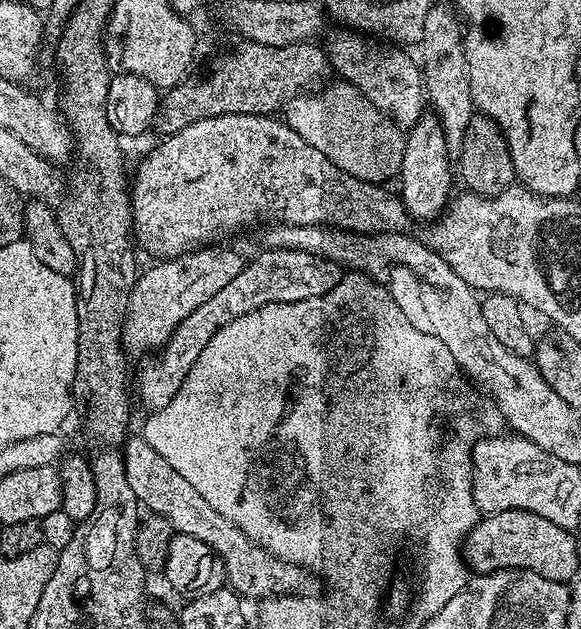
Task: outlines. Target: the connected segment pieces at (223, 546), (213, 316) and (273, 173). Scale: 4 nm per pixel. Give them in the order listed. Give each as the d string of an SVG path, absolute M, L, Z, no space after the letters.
M133 435L125 439L122 445L126 478L130 481L130 490L134 490L134 498L138 498L141 509L147 510L153 516L166 518L170 522L173 533L190 534L190 538L198 538L198 542L206 542L218 558L224 563L224 579L227 587L231 588L237 596L263 602L270 596L277 594L296 594L301 591L305 573L296 564L279 560L274 554L258 546L230 518L218 514L154 446L143 436Z
M265 248L257 251L253 260L245 263L242 274L222 286L214 298L202 302L190 318L186 318L174 330L174 334L164 343L164 347L145 355L139 361L140 373L134 376L134 392L140 395L140 400L149 408L149 413L155 414L174 398L178 392L178 386L186 382L186 374L190 374L190 366L198 362L198 354L206 350L206 342L222 330L234 318L242 318L262 306L271 304L289 304L290 302L302 302L310 298L326 296L334 286L338 286L342 279L341 265L332 260L322 258L318 254L312 254L306 250L286 250L285 248Z
M222 114L218 118L202 118L202 122L194 122L182 130L175 132L173 136L165 136L159 142L160 145L141 162L136 168L136 177L130 180L130 199L132 202L132 232L134 240L141 249L145 248L150 255L156 256L157 261L173 260L179 256L184 256L188 252L194 252L198 248L206 248L217 243L219 236L232 236L235 232L240 232L243 228L252 228L255 224L259 226L273 224L289 224L290 226L318 226L319 224L331 226L333 228L345 228L347 232L359 232L361 234L371 234L374 232L408 232L408 220L410 213L404 207L403 200L395 191L392 192L383 183L372 183L368 180L348 174L346 170L340 169L330 162L322 154L322 150L317 150L315 146L310 146L302 134L298 134L283 119L271 116L255 116L254 114Z

